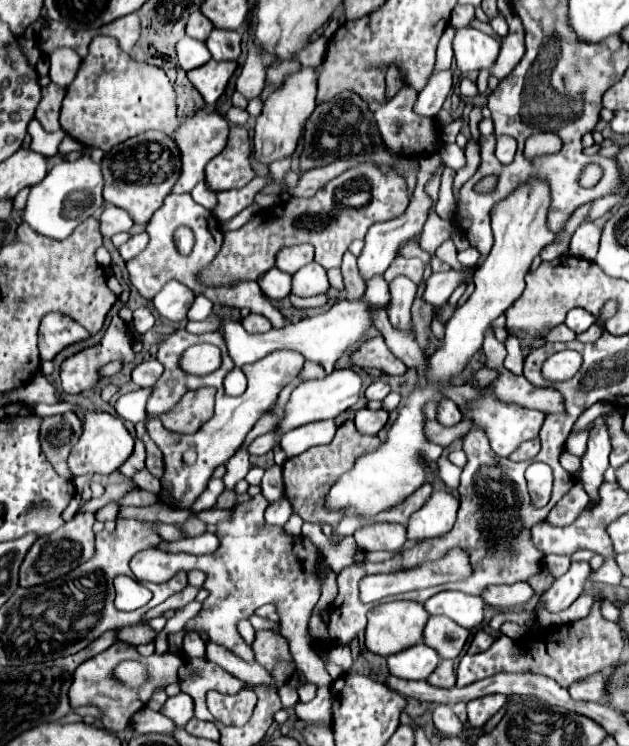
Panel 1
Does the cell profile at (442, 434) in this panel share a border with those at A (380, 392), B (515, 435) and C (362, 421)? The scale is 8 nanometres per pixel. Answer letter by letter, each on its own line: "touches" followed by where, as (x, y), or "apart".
A: apart
B: touches (471, 419)
C: apart

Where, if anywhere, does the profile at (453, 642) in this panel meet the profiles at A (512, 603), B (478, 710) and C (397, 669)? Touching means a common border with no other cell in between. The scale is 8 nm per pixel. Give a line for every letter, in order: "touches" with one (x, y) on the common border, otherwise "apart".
A: apart
B: apart
C: touches (433, 649)

